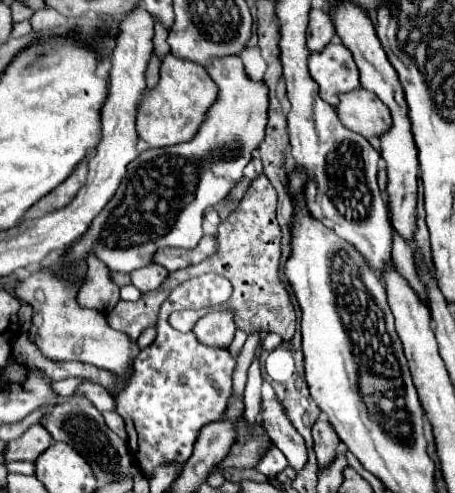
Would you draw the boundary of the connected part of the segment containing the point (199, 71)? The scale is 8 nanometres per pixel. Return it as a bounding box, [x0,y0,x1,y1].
[137,54,219,148]

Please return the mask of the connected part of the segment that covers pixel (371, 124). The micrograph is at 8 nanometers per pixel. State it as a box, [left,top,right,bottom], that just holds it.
[335,88,391,138]

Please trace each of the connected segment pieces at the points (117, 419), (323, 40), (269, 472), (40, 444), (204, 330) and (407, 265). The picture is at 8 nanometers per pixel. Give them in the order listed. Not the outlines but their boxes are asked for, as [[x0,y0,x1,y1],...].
[[103,411,127,441],[307,8,335,52],[255,444,287,476],[7,424,51,462],[193,310,237,348],[392,229,427,304]]

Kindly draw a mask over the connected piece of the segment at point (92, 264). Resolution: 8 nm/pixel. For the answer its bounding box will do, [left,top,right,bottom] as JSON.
[79,254,119,312]

